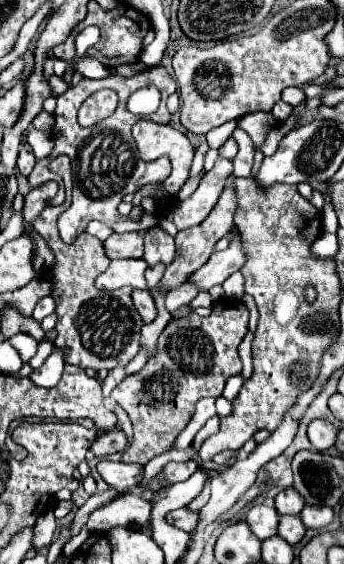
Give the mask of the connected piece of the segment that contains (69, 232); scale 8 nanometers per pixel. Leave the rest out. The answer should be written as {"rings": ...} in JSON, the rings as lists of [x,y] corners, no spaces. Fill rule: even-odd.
{"rings":[[[157,65],[151,69],[145,69],[143,73],[135,77],[119,77],[119,75],[109,75],[105,79],[83,79],[79,85],[71,85],[63,95],[57,97],[57,109],[55,109],[55,127],[53,127],[53,137],[55,137],[55,151],[53,157],[57,155],[67,155],[71,159],[73,167],[73,203],[71,207],[59,215],[59,233],[65,243],[71,243],[81,235],[87,227],[89,221],[97,219],[115,233],[125,233],[125,231],[143,231],[149,229],[151,225],[157,223],[151,215],[143,217],[141,221],[131,221],[129,217],[121,217],[117,213],[117,205],[127,193],[133,193],[141,185],[147,185],[151,181],[165,181],[171,173],[171,163],[169,161],[153,161],[145,163],[135,149],[135,141],[131,137],[131,125],[139,119],[151,119],[155,123],[169,123],[171,113],[167,111],[167,97],[177,91],[175,79],[165,71],[165,67]],[[155,85],[161,91],[161,105],[155,113],[151,115],[133,115],[127,111],[127,99],[131,93],[135,93],[141,87]],[[97,89],[113,89],[119,95],[119,105],[111,117],[105,121],[93,125],[93,127],[81,127],[77,123],[77,109],[81,103]]]}

